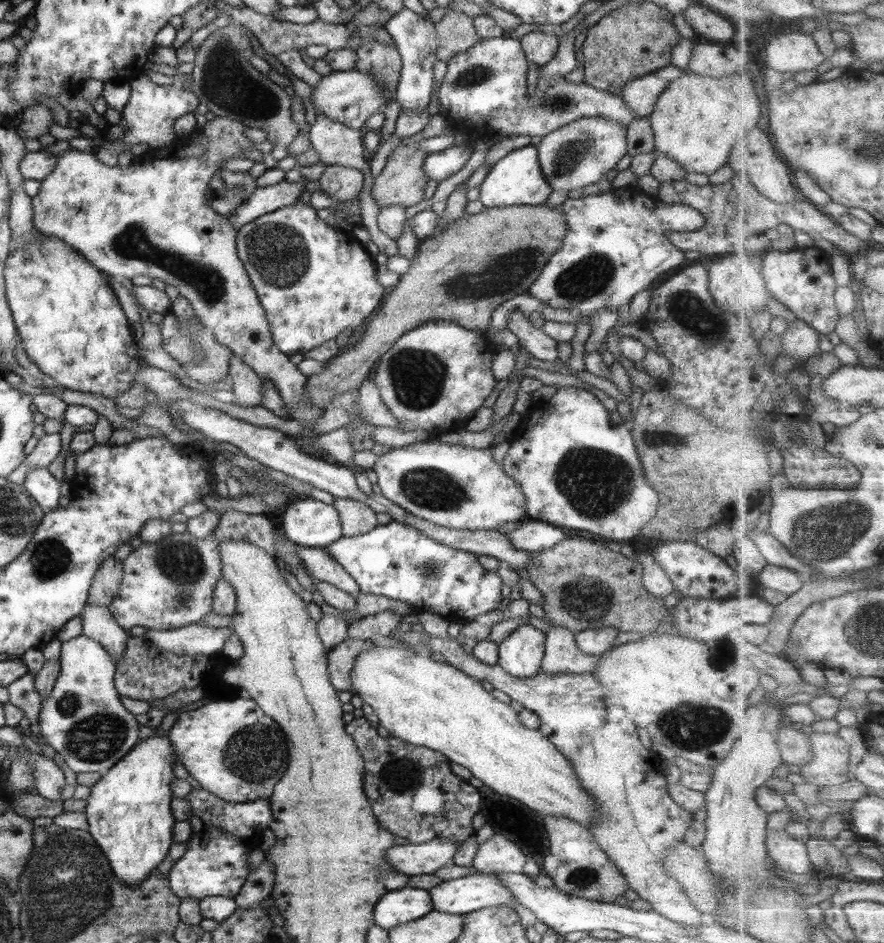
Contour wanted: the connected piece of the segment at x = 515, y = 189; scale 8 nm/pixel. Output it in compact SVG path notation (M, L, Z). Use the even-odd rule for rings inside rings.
M534 145L518 148L502 159L493 161L490 171L479 188L479 200L488 208L544 204L552 194L552 188L542 174Z

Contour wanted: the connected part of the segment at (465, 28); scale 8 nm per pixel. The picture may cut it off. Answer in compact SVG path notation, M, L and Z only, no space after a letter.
M447 7L445 17L435 23L439 45L435 55L437 60L446 62L454 55L468 50L483 38L473 24L473 18L465 13L452 11Z

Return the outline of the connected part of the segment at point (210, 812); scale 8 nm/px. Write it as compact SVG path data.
M202 787L186 796L192 805L188 822L192 827L186 853L172 866L168 878L170 888L180 898L200 900L205 896L234 898L250 874L248 852L261 844L261 838L272 820L269 799L250 802L226 802Z

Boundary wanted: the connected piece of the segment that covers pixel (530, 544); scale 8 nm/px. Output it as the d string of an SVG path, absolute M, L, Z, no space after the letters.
M529 519L507 535L517 549L531 553L544 551L566 538L560 527Z

